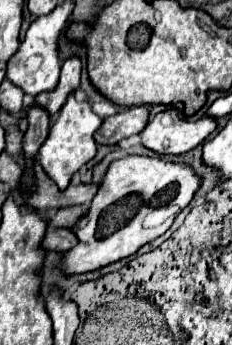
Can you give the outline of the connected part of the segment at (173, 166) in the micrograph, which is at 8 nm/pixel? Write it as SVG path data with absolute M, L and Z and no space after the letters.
M130 155L110 163L98 185L98 193L88 205L88 225L74 229L78 243L62 253L62 273L80 275L134 255L172 225L176 215L192 201L198 185L198 175L184 163L168 163L144 155Z

